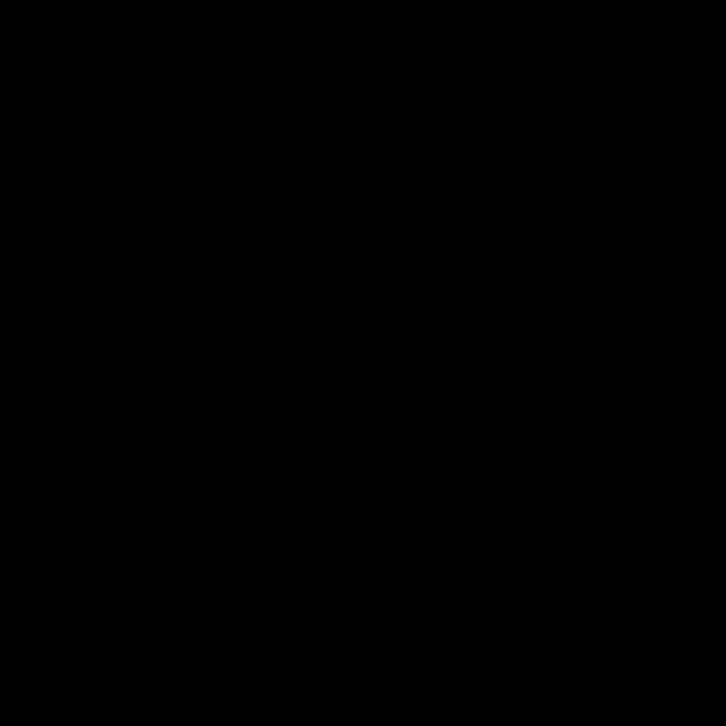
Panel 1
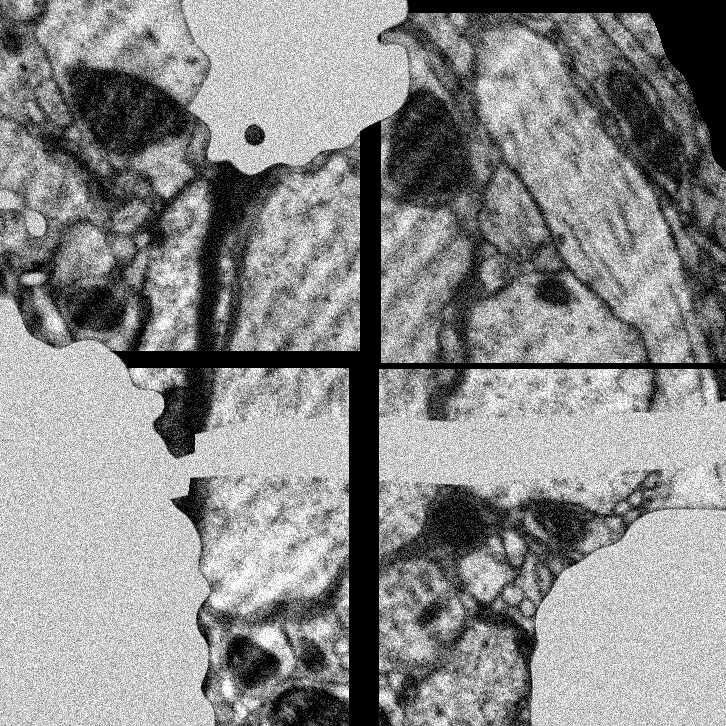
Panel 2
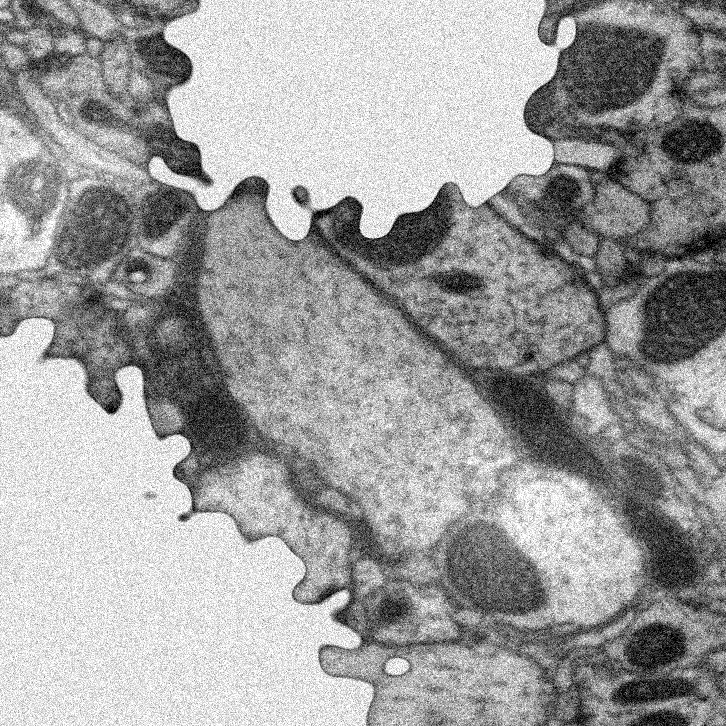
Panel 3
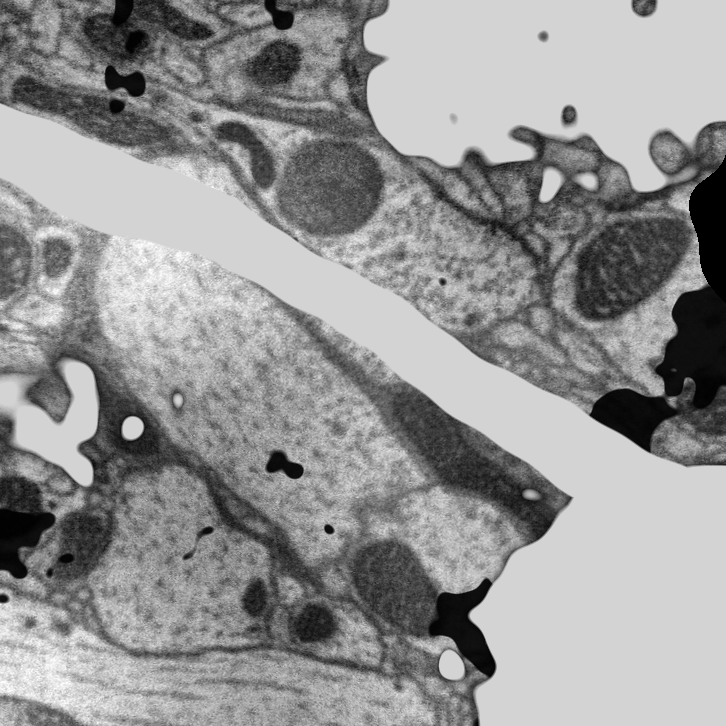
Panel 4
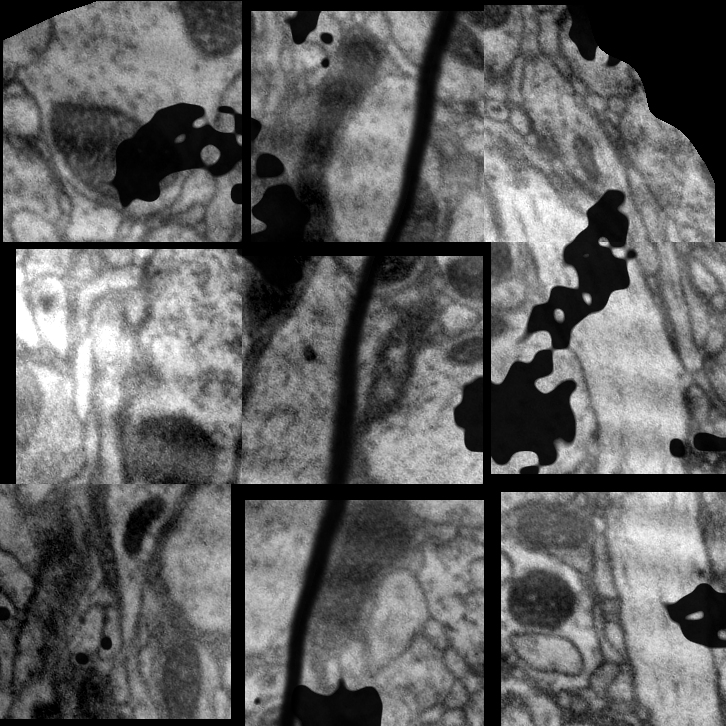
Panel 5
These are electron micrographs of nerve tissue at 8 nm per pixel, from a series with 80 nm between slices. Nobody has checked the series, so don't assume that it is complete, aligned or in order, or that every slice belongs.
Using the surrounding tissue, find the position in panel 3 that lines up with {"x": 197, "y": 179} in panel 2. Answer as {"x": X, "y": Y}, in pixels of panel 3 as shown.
{"x": 603, "y": 337}

